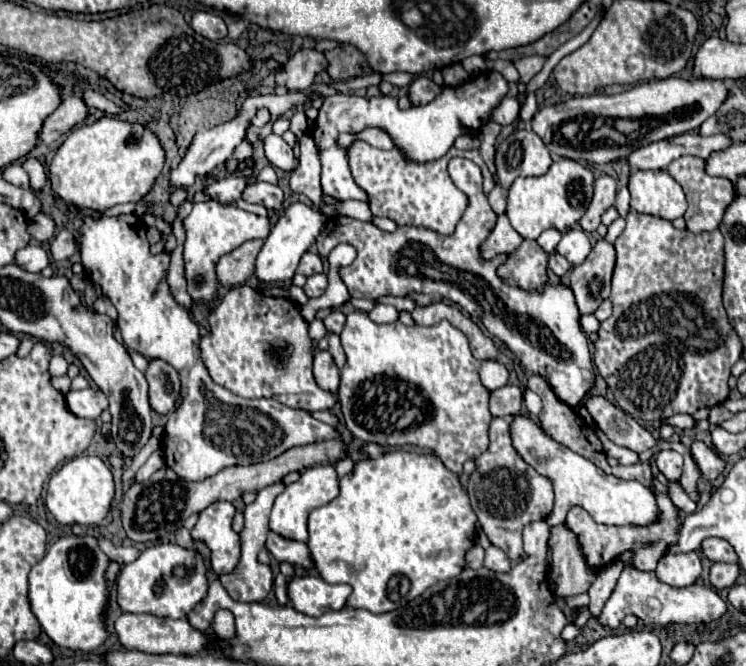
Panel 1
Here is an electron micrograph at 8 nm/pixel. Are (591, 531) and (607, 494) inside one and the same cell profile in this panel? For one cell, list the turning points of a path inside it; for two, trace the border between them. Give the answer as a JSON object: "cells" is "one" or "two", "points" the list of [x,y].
{"cells":"two","points":[[565,523],[567,512],[575,506],[586,510],[591,515],[591,518],[599,524],[646,526],[647,524],[654,523],[656,519]]}

